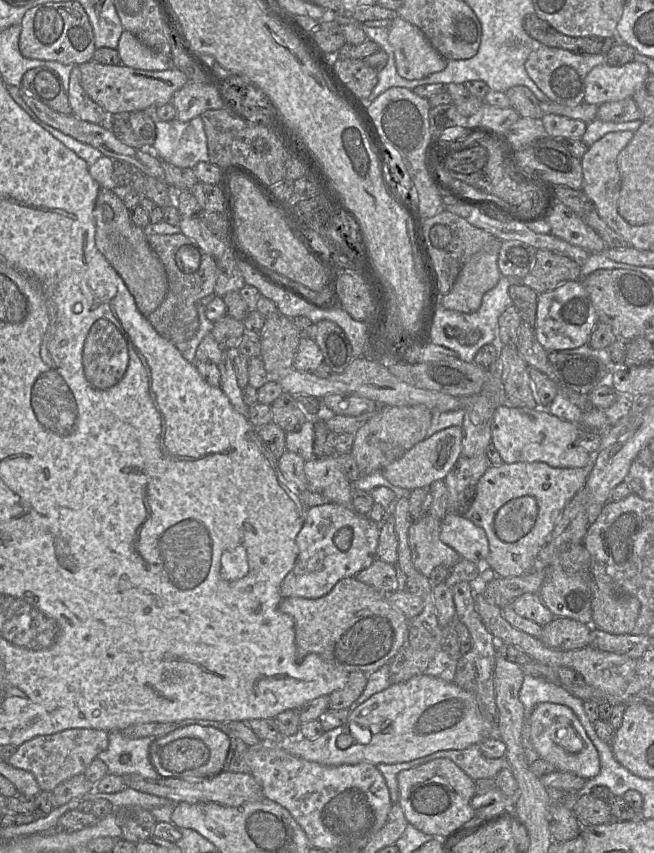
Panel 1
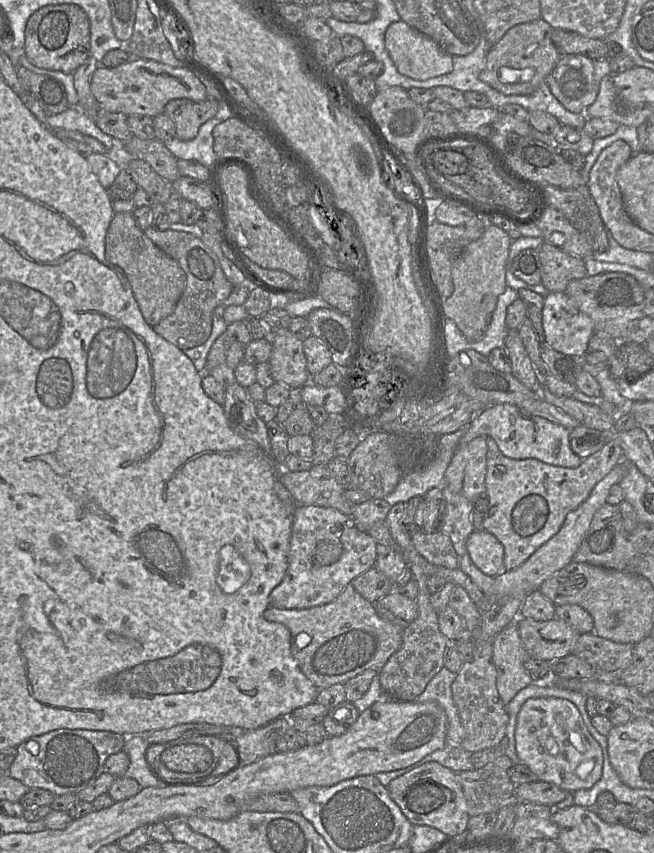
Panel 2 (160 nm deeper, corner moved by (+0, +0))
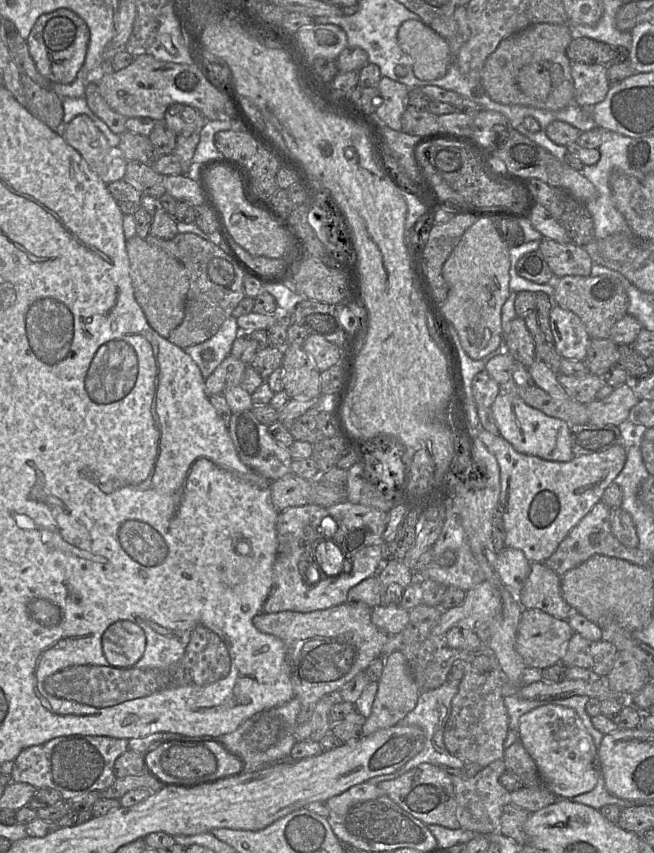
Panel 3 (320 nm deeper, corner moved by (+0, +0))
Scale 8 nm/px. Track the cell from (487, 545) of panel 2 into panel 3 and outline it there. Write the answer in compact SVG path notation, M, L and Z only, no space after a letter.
M505 547L497 553L495 569L502 583L517 595L529 575L530 564L521 550Z

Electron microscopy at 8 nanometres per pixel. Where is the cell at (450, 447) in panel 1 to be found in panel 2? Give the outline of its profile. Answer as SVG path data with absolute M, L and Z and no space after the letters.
M509 403L488 406L475 415L458 445L466 445L478 436L491 437L502 455L511 459L533 458L550 465L567 468L576 468L583 460L570 446L568 428L541 416L532 415L525 409Z

